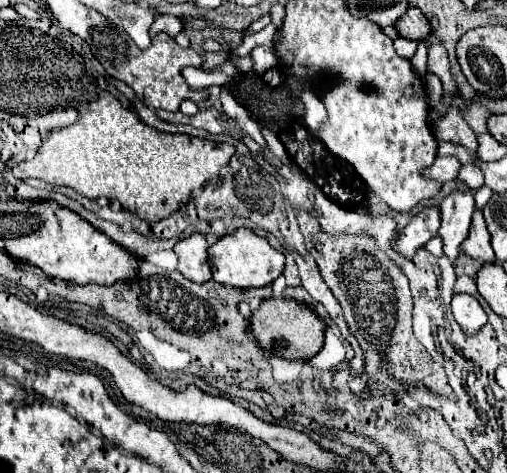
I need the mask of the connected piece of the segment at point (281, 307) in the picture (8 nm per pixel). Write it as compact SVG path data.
M263 299L261 305L251 315L251 333L263 347L267 357L283 359L311 359L317 355L325 343L325 323L317 317L313 309L295 299Z

